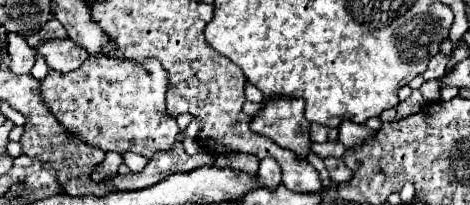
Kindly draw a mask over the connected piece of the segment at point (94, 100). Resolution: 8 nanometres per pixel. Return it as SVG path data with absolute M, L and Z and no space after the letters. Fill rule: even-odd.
M91 56L81 68L61 74L49 70L45 80L41 82L43 100L55 118L71 132L79 134L87 144L97 146L101 150L113 150L117 154L135 152L151 160L157 150L171 150L179 126L173 116L165 112L165 90L167 90L167 72L159 64L159 60L147 60L147 64L133 64L131 60L111 60L107 56Z

